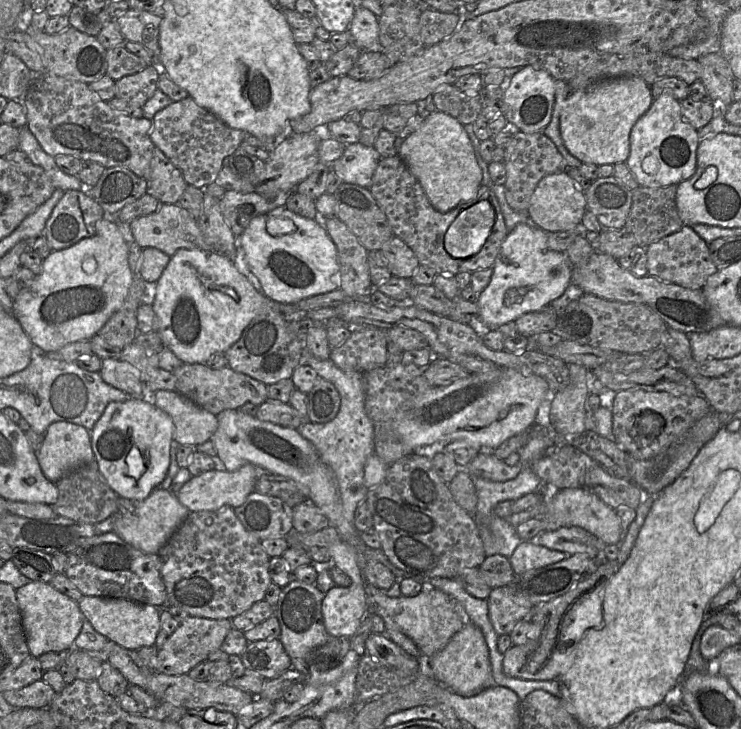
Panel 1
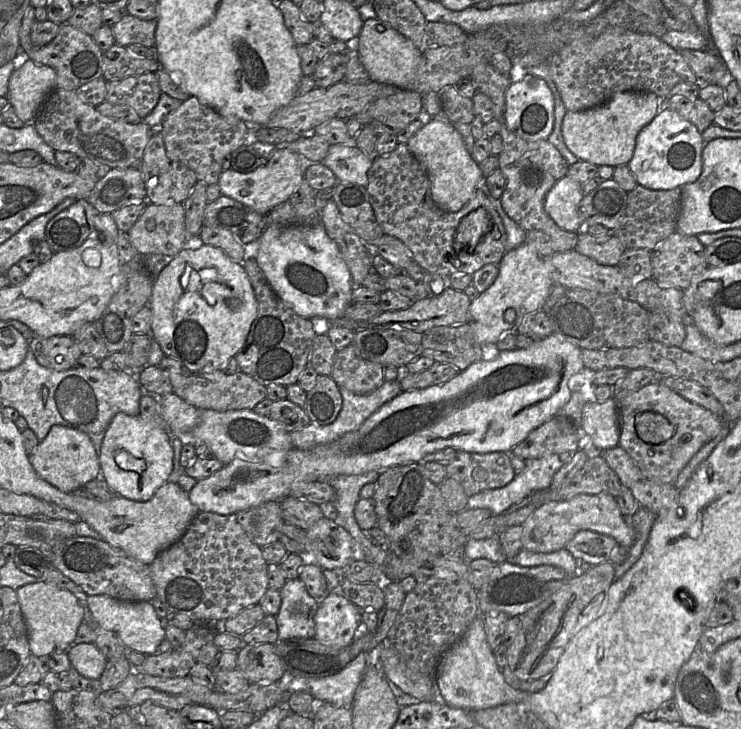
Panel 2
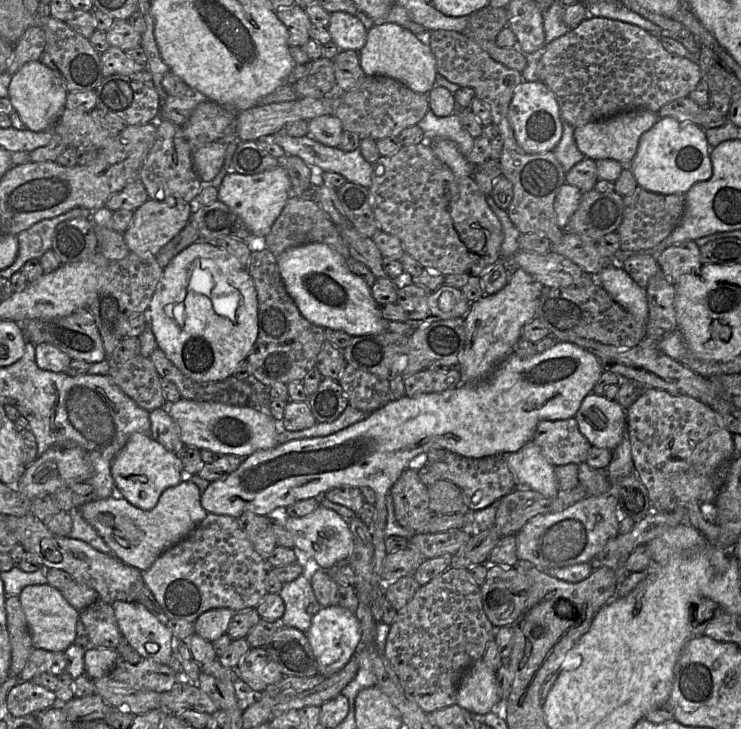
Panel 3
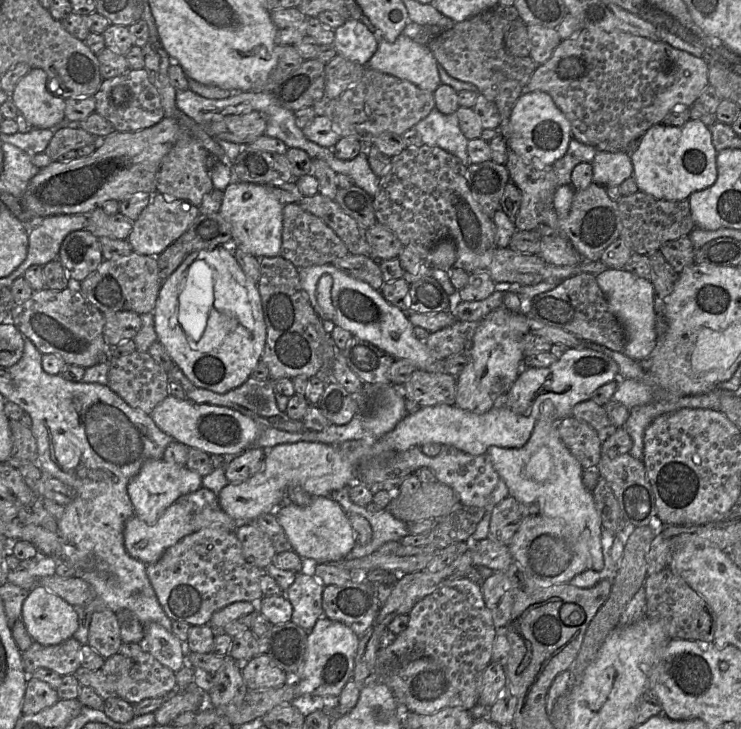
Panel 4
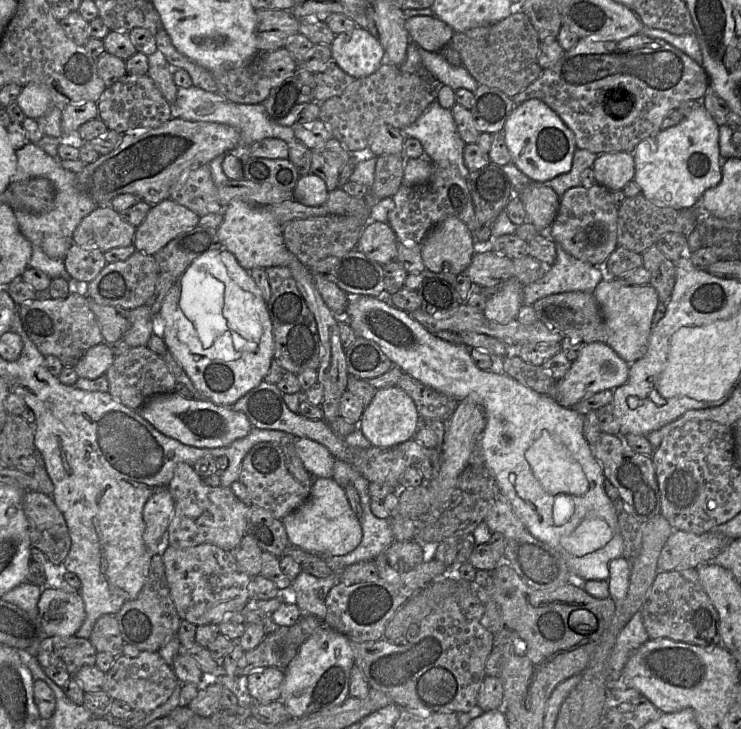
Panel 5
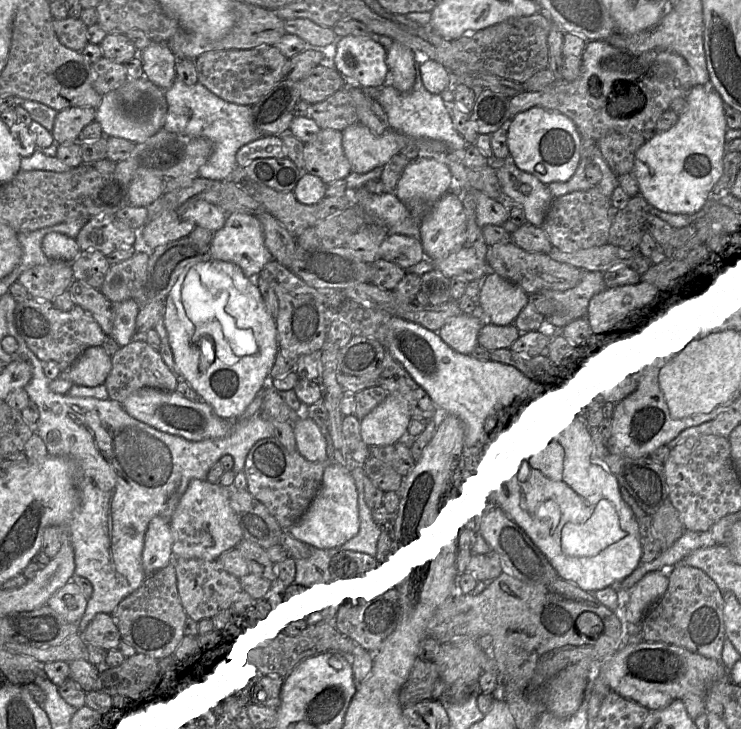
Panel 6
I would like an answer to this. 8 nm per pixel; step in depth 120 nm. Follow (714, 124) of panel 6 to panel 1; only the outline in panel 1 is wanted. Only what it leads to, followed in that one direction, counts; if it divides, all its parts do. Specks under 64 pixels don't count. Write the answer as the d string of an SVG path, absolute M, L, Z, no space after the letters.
M662 94L653 100L649 109L633 125L629 144L630 152L625 163L639 186L659 188L678 185L696 171L697 130L683 118L680 101L671 95Z

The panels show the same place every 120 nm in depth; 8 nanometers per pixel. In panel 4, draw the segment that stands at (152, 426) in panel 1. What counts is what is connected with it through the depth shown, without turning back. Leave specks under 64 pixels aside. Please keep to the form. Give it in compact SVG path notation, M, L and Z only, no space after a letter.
M164 459L147 460L127 486L135 515L149 525L155 524L164 511L180 497L185 497L200 489L202 487L202 478L202 476L186 466L169 463Z

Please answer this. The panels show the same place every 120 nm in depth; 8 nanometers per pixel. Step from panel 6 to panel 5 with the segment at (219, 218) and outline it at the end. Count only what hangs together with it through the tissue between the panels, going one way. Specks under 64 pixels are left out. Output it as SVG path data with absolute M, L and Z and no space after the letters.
M209 164L186 170L170 189L170 199L194 211L200 217L222 213L224 207L218 197Z

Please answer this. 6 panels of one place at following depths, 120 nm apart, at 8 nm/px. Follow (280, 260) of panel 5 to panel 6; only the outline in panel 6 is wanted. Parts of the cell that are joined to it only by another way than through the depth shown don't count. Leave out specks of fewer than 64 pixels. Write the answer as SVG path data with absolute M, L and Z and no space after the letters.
M231 213L227 215L223 228L214 233L210 243L212 260L231 262L238 265L244 275L254 280L262 269L273 260L264 241L262 225L256 215Z

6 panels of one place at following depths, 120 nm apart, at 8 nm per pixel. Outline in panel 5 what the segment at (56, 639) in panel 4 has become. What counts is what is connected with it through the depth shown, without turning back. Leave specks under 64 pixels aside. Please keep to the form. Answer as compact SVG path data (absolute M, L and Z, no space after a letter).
M70 586L44 588L37 608L38 619L47 637L74 636L85 618L82 597Z

